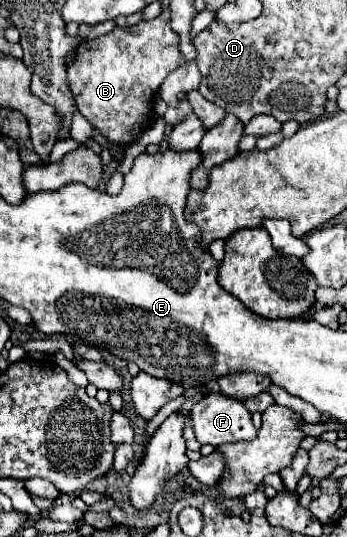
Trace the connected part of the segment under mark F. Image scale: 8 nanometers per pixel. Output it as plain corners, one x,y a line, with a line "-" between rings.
208,393
198,401
190,413
192,427
200,445
224,445
236,441
250,441
256,437
252,415
242,401
222,397
222,393

